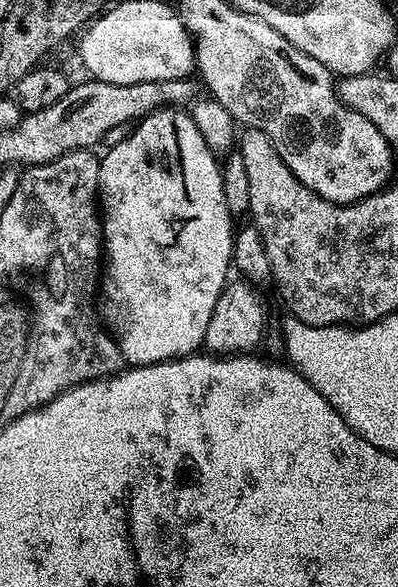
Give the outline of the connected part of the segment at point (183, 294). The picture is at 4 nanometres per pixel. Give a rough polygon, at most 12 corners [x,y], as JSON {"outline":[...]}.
{"outline":[[192,113],[104,151],[99,314],[130,367],[202,349],[233,260]]}

